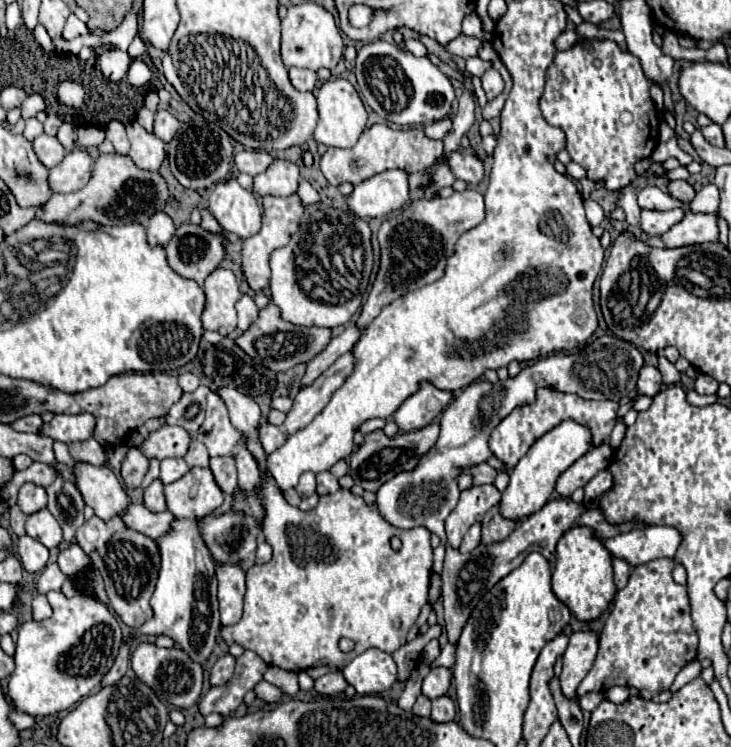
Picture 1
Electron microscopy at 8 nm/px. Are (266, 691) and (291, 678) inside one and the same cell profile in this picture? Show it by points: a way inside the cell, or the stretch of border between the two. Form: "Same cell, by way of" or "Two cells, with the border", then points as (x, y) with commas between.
Two cells, with the border (264, 680), (267, 680), (269, 683), (272, 683), (273, 685), (279, 687), (279, 689), (282, 689), (283, 693), (285, 694), (285, 697)

